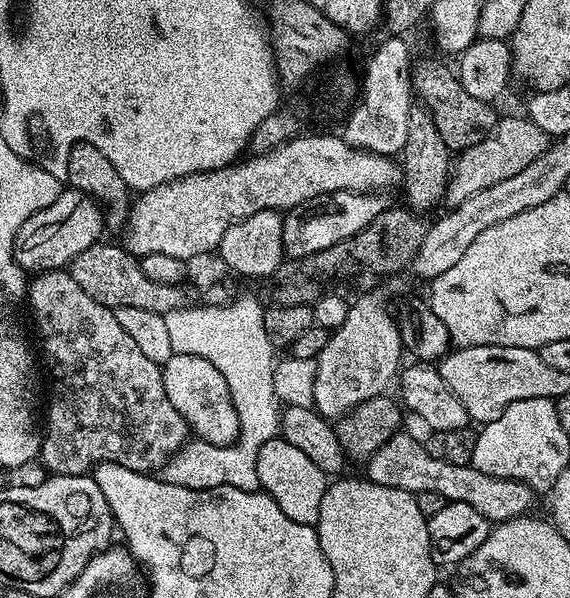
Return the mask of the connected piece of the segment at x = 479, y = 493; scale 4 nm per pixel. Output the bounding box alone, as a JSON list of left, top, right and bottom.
[366,430,533,525]

